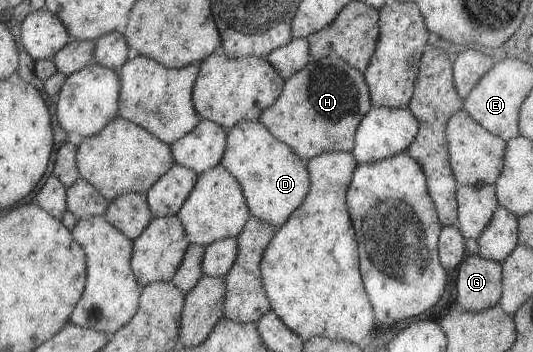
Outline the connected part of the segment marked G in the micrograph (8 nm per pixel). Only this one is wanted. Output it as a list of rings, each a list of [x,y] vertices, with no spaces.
[[[466,255],[456,269],[456,299],[466,311],[494,307],[501,296],[501,263]]]

